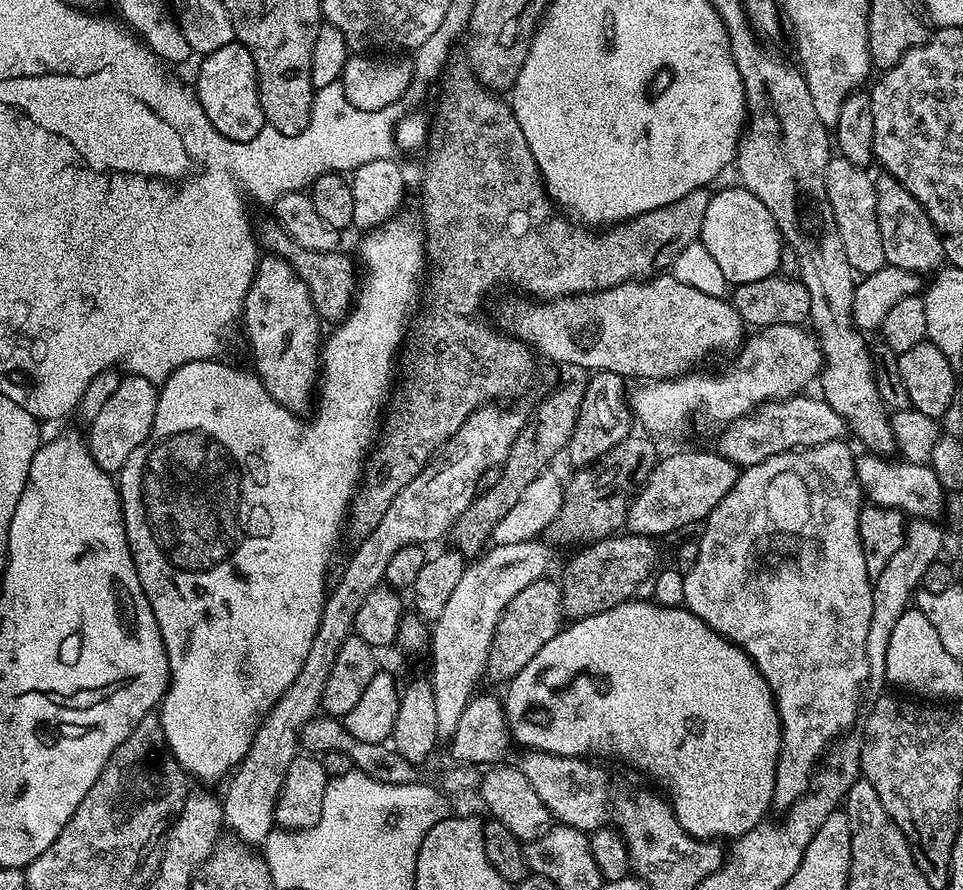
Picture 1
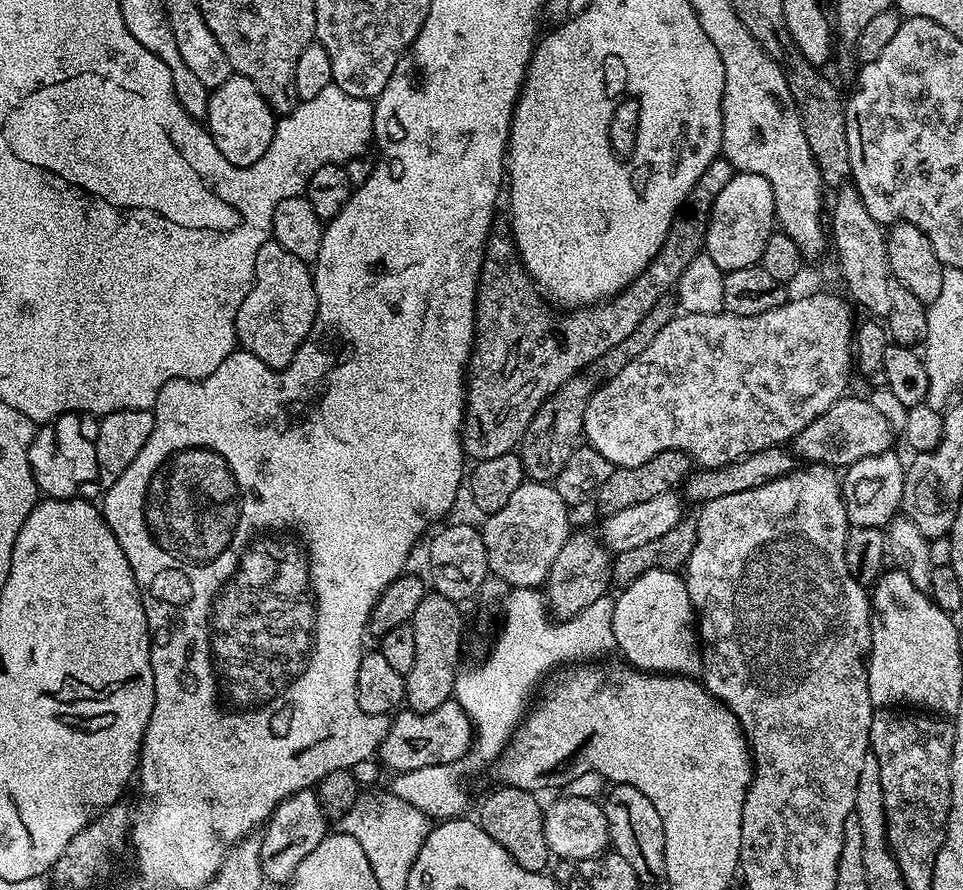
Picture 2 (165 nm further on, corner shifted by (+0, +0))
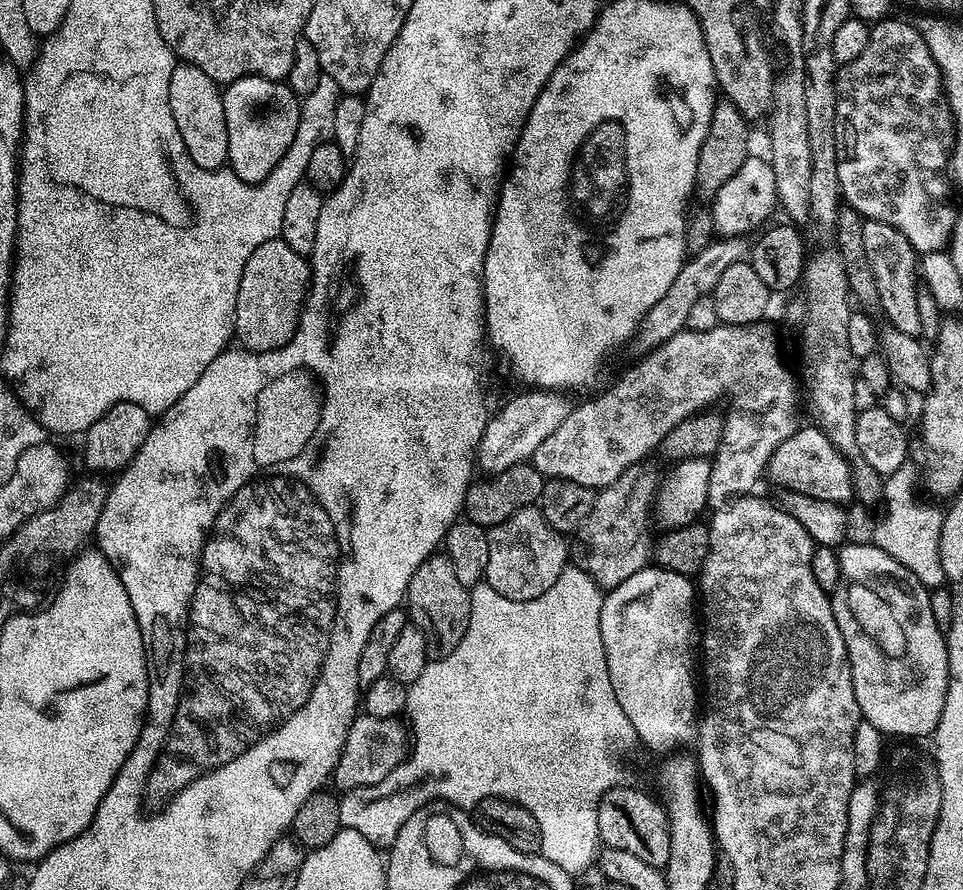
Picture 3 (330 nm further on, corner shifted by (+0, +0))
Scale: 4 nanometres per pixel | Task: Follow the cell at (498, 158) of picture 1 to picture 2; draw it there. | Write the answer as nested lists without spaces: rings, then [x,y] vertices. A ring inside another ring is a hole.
[[[718,158],[710,162],[710,166],[702,170],[702,178],[694,182],[688,199],[672,219],[668,237],[662,242],[660,252],[632,279],[632,283],[607,302],[573,307],[569,316],[552,316],[551,310],[547,308],[549,305],[532,283],[532,277],[525,272],[511,239],[507,235],[489,235],[488,243],[484,245],[484,261],[480,267],[480,285],[476,287],[476,339],[472,341],[472,354],[466,365],[462,425],[465,457],[477,461],[498,458],[498,454],[513,451],[520,443],[532,416],[539,410],[540,404],[551,396],[564,380],[581,373],[586,364],[599,361],[608,350],[625,342],[634,334],[634,330],[638,330],[638,322],[645,318],[654,302],[675,285],[682,270],[694,257],[701,255],[704,236],[708,233],[708,217],[712,215],[712,207],[718,194],[722,194],[722,186],[730,182],[733,174],[734,169],[730,161]]]

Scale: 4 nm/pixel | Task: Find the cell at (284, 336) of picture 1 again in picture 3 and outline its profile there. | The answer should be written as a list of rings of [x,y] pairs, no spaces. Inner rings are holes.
[[[282,239],[262,242],[262,246],[250,254],[250,262],[246,262],[246,270],[242,270],[242,282],[238,286],[234,336],[239,347],[249,352],[273,352],[285,348],[300,324],[300,313],[304,310],[309,291],[309,261],[290,250]]]

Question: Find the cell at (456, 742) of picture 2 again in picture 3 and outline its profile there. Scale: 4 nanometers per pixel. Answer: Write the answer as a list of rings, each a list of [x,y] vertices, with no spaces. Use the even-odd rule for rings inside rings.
[[[357,715],[346,734],[346,746],[342,746],[342,754],[336,763],[334,784],[340,790],[349,788],[365,788],[371,784],[382,782],[386,774],[390,774],[403,760],[410,755],[410,732],[395,716],[390,718],[374,718]]]

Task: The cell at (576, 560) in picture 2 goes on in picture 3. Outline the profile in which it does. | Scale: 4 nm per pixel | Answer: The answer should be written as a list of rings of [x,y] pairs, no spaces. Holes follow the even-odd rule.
[[[643,463],[630,466],[621,476],[610,486],[599,489],[596,492],[596,501],[586,514],[586,518],[581,522],[580,527],[574,533],[574,543],[570,548],[570,556],[575,567],[591,578],[601,590],[611,590],[616,588],[630,574],[638,574],[642,569],[649,567],[652,549],[654,547],[654,536],[648,533],[648,520],[650,524],[650,513],[653,511],[653,503],[656,498],[658,477],[650,469],[644,468]]]

